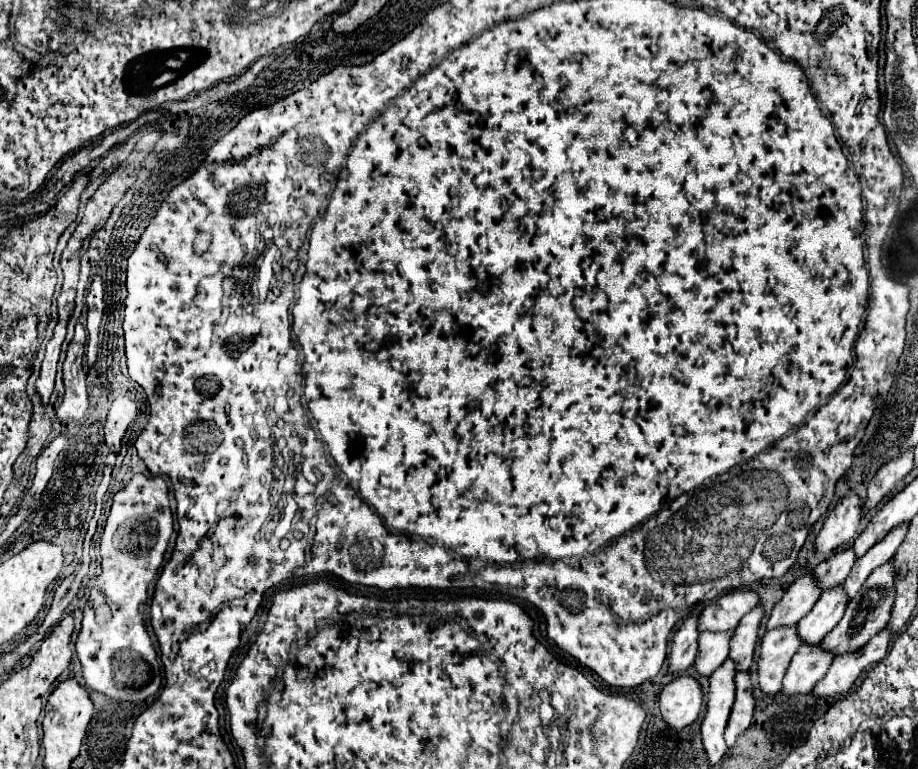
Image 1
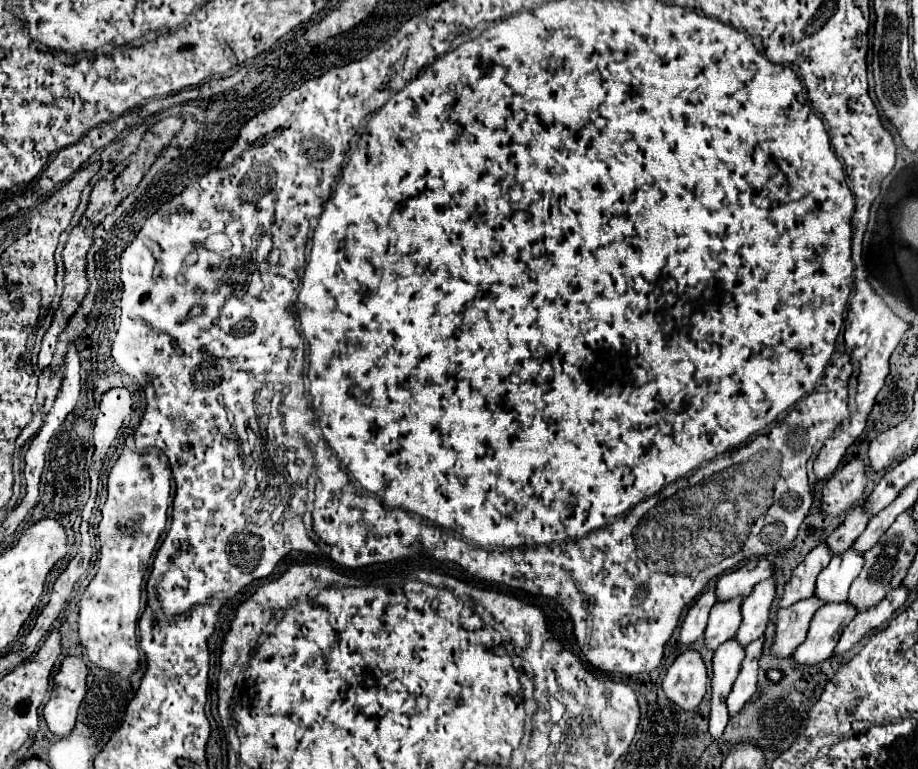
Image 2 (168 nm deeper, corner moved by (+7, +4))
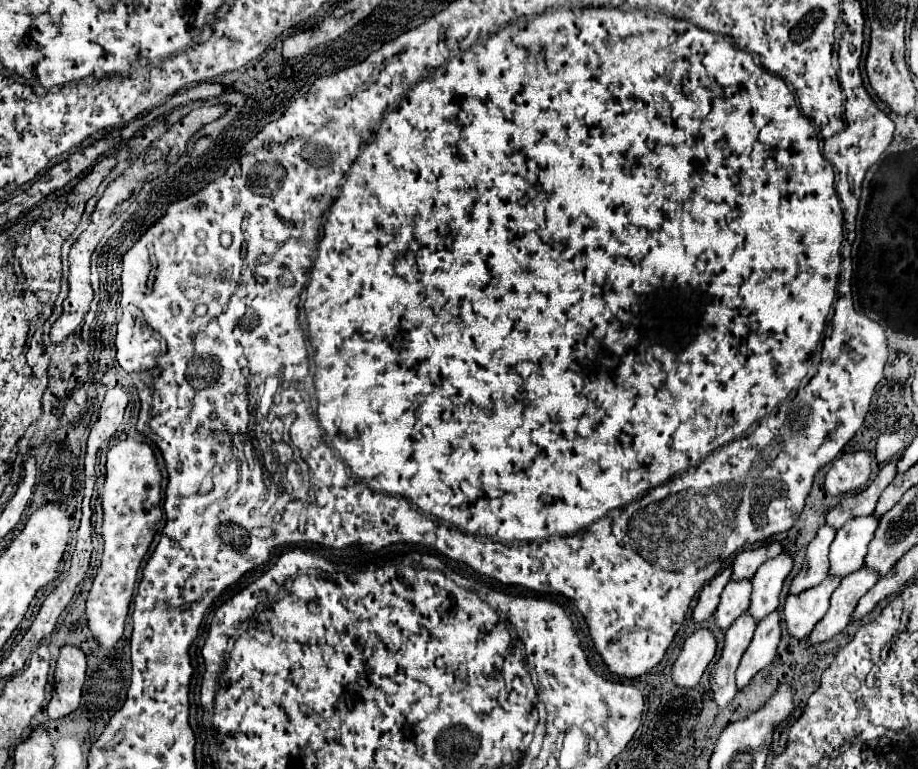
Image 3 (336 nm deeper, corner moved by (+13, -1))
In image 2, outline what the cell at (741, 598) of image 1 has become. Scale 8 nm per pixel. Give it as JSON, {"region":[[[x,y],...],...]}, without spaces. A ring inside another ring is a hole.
{"region":[[[755,558],[747,562],[745,566],[723,574],[717,580],[715,596],[717,600],[731,600],[731,598],[747,598],[751,596],[755,584],[771,578],[773,566],[767,562],[767,558]]]}

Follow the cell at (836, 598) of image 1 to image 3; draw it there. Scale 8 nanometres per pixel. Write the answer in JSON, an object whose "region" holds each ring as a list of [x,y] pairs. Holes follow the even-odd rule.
{"region":[[[871,513],[865,517],[853,517],[837,531],[829,553],[831,575],[845,577],[847,573],[863,565],[863,559],[867,555],[867,545],[871,543],[877,525],[879,519],[875,517],[875,513]]]}

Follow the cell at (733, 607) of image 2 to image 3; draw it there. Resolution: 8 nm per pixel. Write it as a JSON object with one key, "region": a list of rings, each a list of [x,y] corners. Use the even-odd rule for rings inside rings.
{"region":[[[751,579],[729,581],[721,593],[721,601],[715,611],[717,627],[725,631],[743,611],[749,609],[749,601],[751,601]]]}

